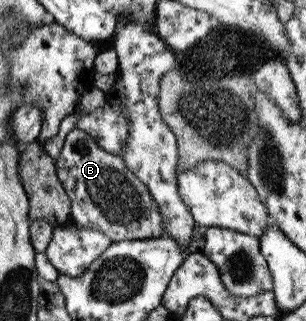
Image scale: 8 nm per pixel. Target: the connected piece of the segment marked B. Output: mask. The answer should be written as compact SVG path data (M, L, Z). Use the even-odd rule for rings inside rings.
M70 130L55 163L58 180L72 201L71 221L78 226L105 232L112 242L165 235L163 216L146 185L124 164L122 156L100 148L87 132Z

